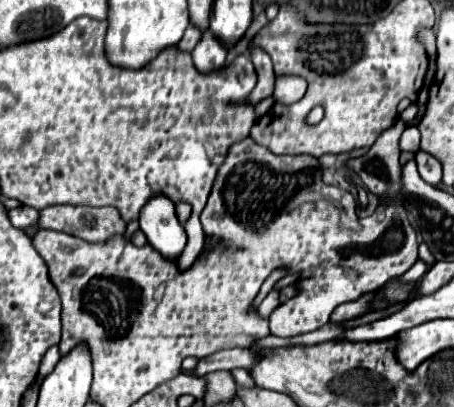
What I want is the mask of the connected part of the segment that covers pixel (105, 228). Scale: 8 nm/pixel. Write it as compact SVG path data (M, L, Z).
M51 206L39 212L39 228L25 228L27 236L35 236L39 230L57 230L89 242L107 240L115 234L123 234L127 228L117 208L103 206Z

